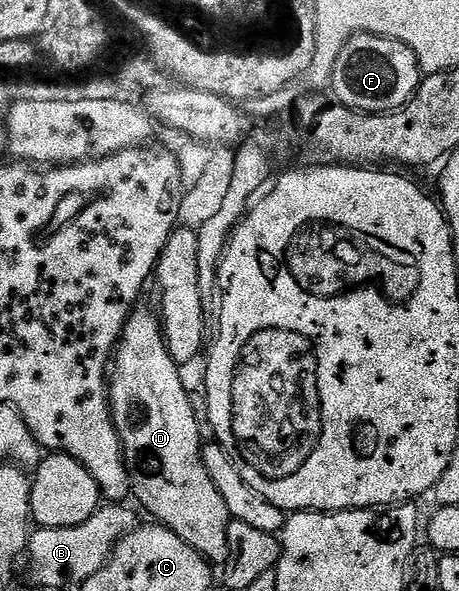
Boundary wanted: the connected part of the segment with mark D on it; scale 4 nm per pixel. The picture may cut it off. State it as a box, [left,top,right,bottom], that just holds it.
[109,310,231,565]

